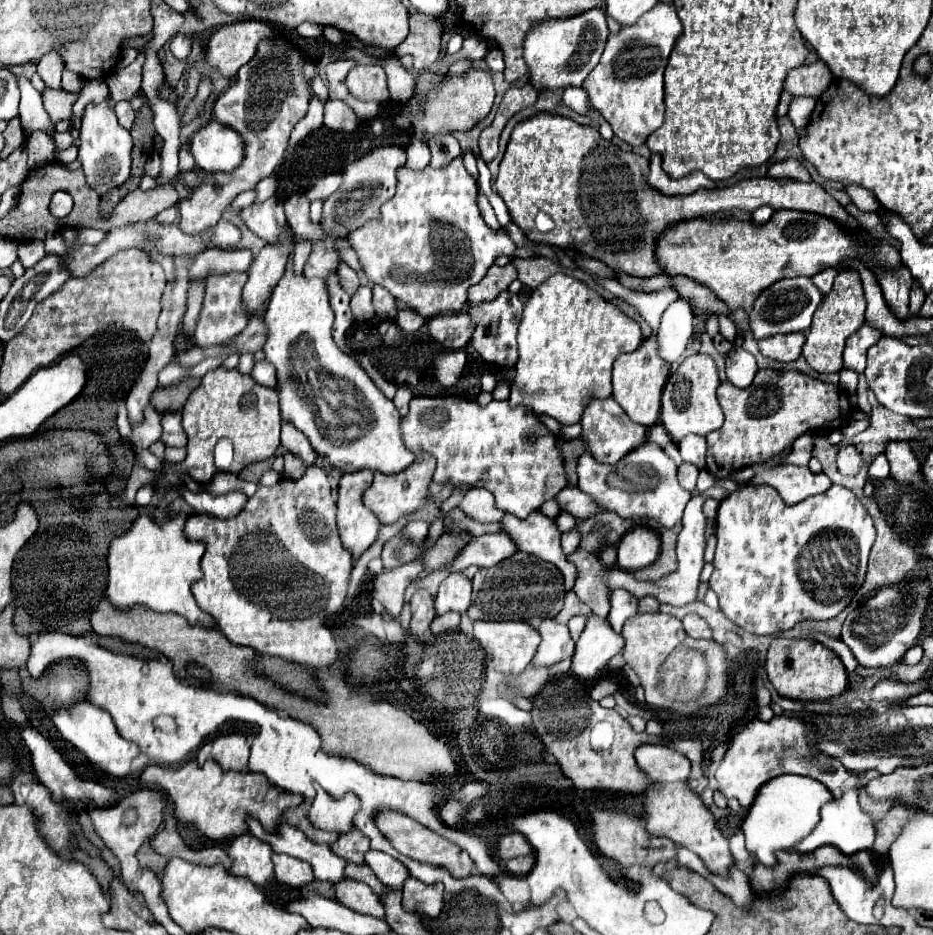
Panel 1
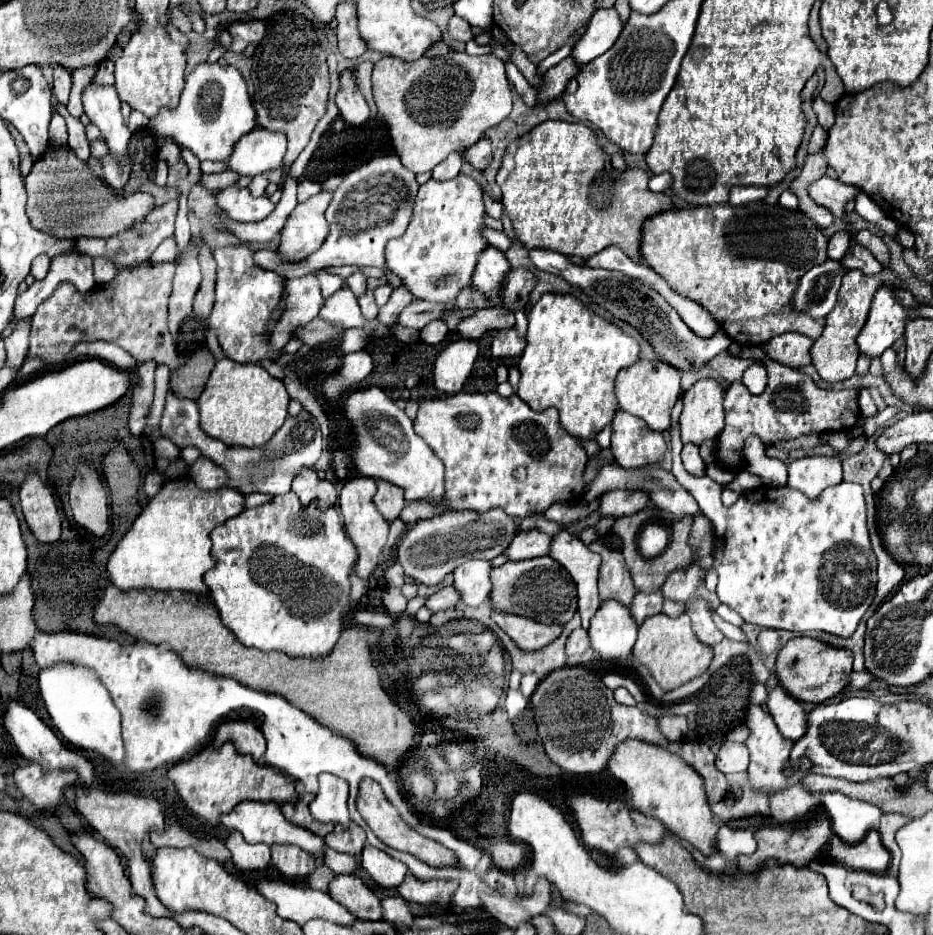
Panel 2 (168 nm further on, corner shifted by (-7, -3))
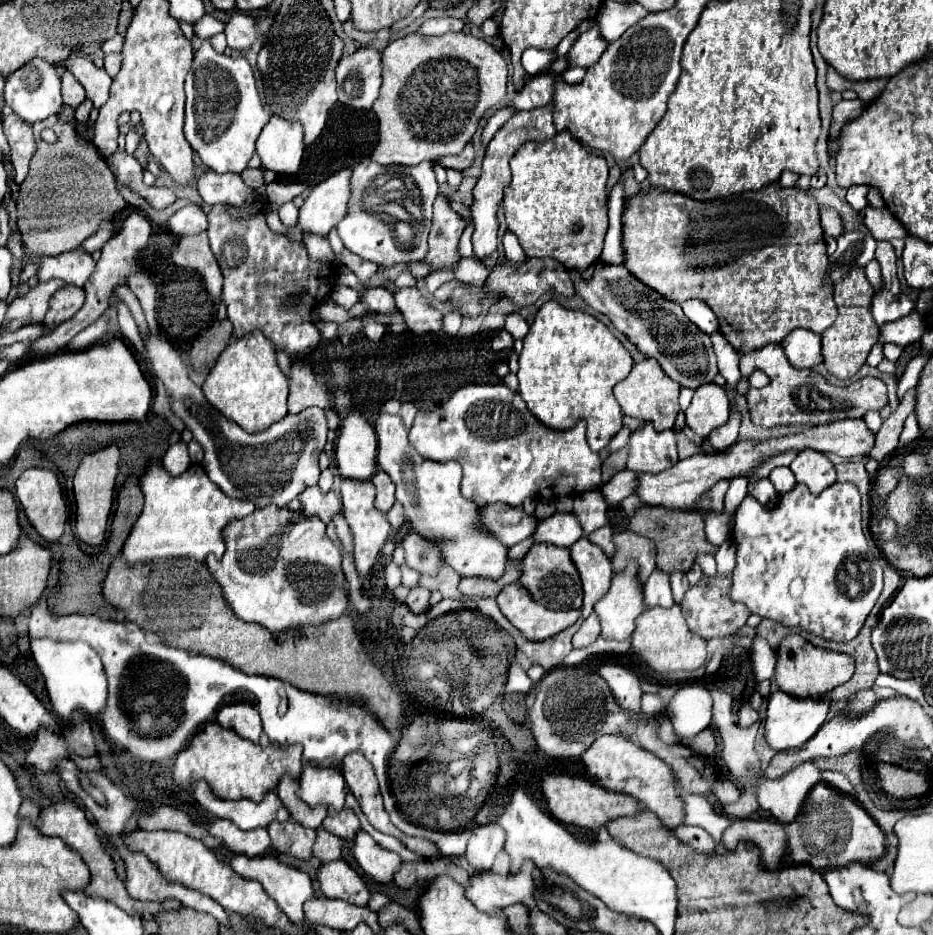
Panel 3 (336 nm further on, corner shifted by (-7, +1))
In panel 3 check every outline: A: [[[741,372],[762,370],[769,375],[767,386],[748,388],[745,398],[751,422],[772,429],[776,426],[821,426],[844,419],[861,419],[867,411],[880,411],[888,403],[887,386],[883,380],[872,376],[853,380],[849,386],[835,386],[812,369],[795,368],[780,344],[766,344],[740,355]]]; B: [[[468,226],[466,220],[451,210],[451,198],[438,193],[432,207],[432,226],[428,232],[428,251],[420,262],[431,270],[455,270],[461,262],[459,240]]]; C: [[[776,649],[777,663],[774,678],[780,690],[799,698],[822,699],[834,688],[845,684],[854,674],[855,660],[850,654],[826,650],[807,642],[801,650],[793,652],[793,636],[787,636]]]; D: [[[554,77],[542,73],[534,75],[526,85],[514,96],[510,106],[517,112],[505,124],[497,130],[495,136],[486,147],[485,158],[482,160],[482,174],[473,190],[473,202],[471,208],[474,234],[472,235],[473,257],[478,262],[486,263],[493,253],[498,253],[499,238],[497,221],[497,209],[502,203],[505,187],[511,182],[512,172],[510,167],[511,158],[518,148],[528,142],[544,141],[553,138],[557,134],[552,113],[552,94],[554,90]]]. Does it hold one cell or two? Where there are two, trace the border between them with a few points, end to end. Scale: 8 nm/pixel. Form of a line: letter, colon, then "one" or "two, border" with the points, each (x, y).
A: one
B: one
C: one
D: two, border (550, 103), (533, 109), (517, 111)

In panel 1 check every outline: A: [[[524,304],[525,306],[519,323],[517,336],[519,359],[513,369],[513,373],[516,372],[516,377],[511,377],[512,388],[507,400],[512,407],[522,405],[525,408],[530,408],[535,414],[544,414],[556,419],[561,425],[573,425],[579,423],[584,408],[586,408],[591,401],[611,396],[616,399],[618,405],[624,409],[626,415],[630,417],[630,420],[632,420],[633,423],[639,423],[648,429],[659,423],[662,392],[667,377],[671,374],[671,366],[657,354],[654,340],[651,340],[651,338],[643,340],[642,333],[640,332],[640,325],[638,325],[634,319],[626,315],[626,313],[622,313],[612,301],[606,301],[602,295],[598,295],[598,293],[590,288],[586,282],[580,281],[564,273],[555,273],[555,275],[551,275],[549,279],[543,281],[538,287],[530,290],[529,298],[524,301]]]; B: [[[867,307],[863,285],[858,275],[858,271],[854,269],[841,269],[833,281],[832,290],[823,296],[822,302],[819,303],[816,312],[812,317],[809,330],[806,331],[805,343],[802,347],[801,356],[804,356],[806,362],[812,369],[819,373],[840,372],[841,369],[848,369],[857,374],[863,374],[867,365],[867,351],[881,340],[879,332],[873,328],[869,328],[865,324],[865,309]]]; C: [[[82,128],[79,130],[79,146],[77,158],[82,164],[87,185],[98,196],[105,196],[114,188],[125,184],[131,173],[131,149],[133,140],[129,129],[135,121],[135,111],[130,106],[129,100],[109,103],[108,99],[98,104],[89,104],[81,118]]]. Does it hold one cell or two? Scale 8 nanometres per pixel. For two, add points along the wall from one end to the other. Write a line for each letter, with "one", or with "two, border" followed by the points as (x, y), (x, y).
A: two, border (643, 340), (637, 348), (620, 354), (612, 362), (610, 376), (611, 396)
B: two, border (865, 324), (845, 341), (842, 352), (843, 367)
C: two, border (111, 104), (110, 109), (114, 113), (117, 122), (128, 130)

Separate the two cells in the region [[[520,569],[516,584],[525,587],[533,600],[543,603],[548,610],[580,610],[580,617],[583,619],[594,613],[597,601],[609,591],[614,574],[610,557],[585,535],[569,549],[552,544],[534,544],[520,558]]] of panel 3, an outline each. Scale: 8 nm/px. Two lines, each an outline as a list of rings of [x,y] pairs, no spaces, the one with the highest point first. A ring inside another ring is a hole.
[[[585,535],[572,544],[569,553],[582,582],[584,598],[580,617],[587,619],[594,613],[597,601],[609,591],[614,571],[610,557],[605,555],[599,546],[592,544]]]
[[[534,544],[520,558],[521,573],[517,579],[519,586],[531,595],[531,598],[539,603],[543,603],[548,610],[567,611],[580,610],[584,598],[582,582],[577,568],[571,561],[569,549],[558,548],[552,544]]]

